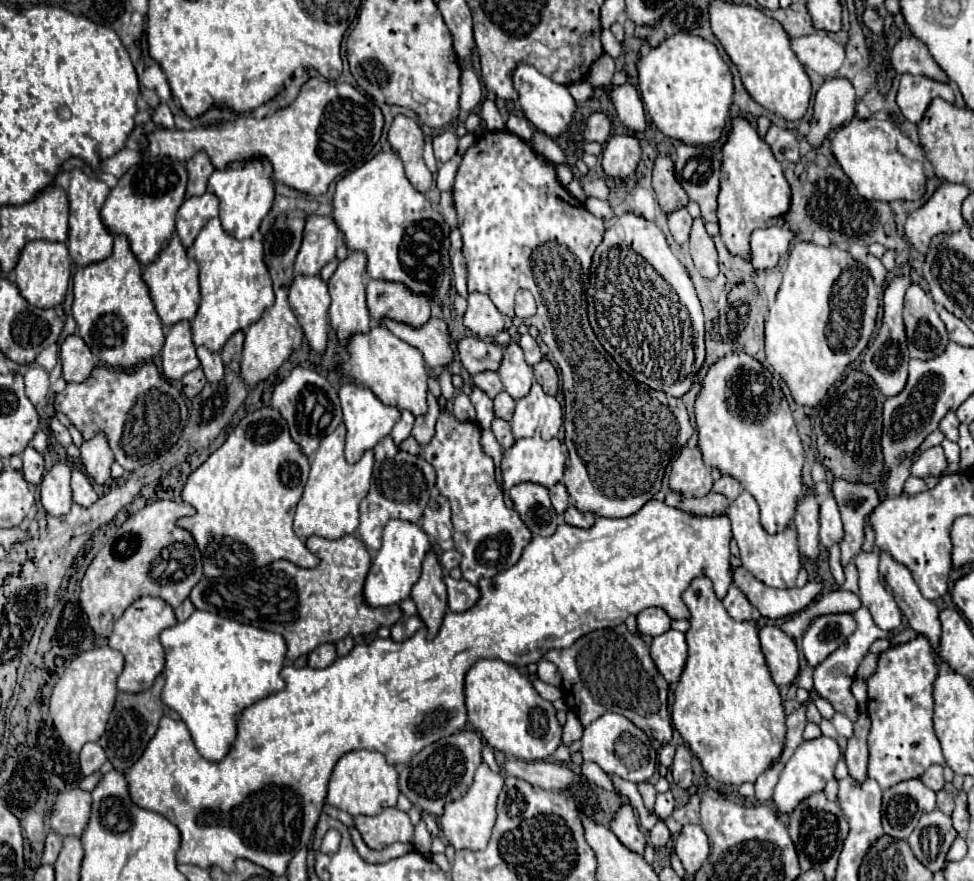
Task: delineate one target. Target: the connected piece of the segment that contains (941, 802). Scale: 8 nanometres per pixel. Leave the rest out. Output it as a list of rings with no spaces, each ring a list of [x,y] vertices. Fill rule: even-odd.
[[[939,790],[937,792],[937,808],[951,814],[953,808],[955,808],[955,796],[951,792],[947,792],[947,790]]]

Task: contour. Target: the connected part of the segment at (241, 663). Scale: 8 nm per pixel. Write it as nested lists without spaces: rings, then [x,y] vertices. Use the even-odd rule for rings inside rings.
[[[195,610],[185,622],[177,622],[175,626],[165,628],[161,632],[161,644],[167,652],[163,670],[165,688],[161,692],[161,698],[169,708],[179,712],[181,720],[191,732],[195,748],[207,760],[221,760],[229,752],[237,732],[235,718],[243,708],[285,688],[281,668],[287,652],[287,642],[275,632],[261,630],[249,624],[239,624],[231,618],[223,618],[205,610]]]

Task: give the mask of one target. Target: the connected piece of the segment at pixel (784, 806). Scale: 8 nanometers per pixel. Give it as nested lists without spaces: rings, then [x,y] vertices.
[[[819,736],[813,740],[805,740],[795,754],[791,756],[791,760],[785,764],[781,778],[775,786],[775,794],[773,794],[773,802],[777,806],[779,812],[791,812],[791,808],[795,808],[795,804],[799,804],[799,800],[803,800],[803,796],[811,796],[811,792],[823,790],[827,780],[833,778],[833,770],[835,764],[841,756],[839,744],[833,738],[827,736]]]

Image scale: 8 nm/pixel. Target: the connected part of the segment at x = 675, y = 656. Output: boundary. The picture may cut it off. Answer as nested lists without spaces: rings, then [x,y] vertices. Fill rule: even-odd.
[[[667,630],[655,636],[651,642],[651,658],[659,674],[669,684],[675,684],[685,668],[685,658],[687,658],[685,634],[677,630]]]

